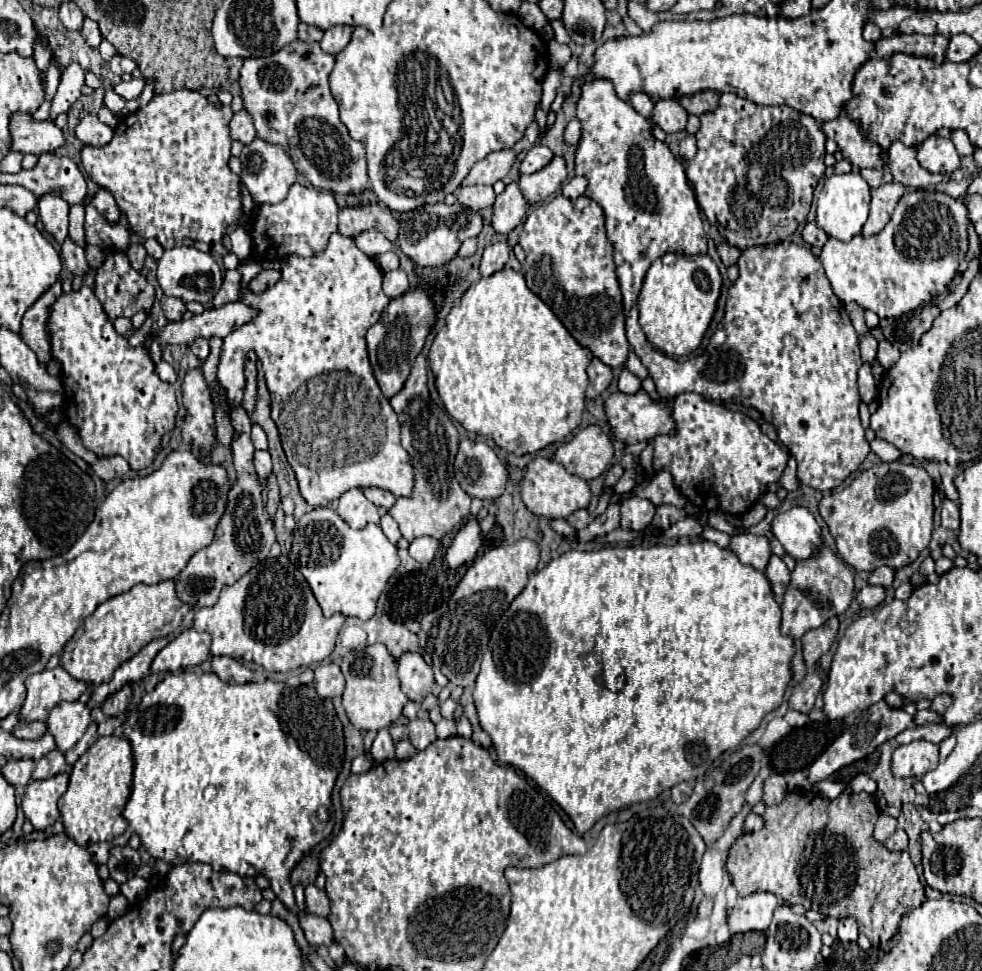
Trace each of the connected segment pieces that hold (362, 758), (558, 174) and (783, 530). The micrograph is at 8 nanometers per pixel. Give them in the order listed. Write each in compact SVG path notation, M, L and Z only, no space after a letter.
M360 754L360 756L352 762L352 772L354 772L354 774L362 774L362 772L368 772L372 766L374 766L374 762L372 762L366 754Z
M554 156L554 160L548 166L544 166L542 170L534 174L522 174L518 180L518 186L526 202L536 204L548 198L550 194L554 194L562 186L564 180L566 180L566 162L564 158Z
M802 506L778 514L772 522L772 532L784 546L786 554L796 560L808 560L824 544L816 518Z

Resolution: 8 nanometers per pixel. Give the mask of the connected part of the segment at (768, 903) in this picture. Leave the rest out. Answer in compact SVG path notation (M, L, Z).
M754 892L738 900L738 910L732 910L728 916L728 926L732 934L766 930L772 922L774 910L780 906L780 900L770 892Z

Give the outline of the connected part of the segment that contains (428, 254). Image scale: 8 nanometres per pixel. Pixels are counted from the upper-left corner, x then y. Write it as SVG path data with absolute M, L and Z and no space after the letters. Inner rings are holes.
M444 202L426 204L400 216L398 246L410 260L414 260L414 264L440 268L448 264L452 258L456 258L462 242L472 236L478 236L480 230L482 230L482 216L470 208L464 208L462 204L454 206L446 206Z

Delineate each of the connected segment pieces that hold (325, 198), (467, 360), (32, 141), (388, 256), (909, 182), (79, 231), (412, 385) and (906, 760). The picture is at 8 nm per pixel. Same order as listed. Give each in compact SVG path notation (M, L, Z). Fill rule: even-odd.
M296 182L282 202L258 206L252 226L252 240L256 244L254 256L258 260L282 260L290 254L312 256L326 248L334 232L338 232L338 204L334 194Z
M502 268L498 272L494 272L488 278L482 278L480 282L472 284L460 298L458 304L452 306L452 310L446 316L446 324L442 330L438 330L432 348L430 348L430 366L436 378L436 388L438 394L448 410L448 414L458 420L468 432L480 434L480 436L488 436L496 442L496 446L500 446L506 452L512 452L516 456L522 454L534 454L538 450L542 450L544 446L552 444L552 442L562 442L574 428L578 428L580 420L582 420L582 412L584 412L584 402L586 402L586 386L588 386L588 376L586 376L586 368L590 364L590 350L580 346L572 334L564 328L564 324L558 320L558 316L526 286L522 272L516 272L512 268Z
M14 116L10 122L12 132L12 150L18 152L32 152L36 156L54 152L60 146L66 144L62 128L58 128L54 122L34 122L32 116Z
M386 252L386 254L382 254L382 256L378 256L378 266L382 268L382 272L390 272L390 270L396 270L398 268L398 256L396 256L396 252Z
M894 142L888 148L886 164L894 176L894 182L900 182L908 188L928 188L938 182L948 182L950 176L932 174L928 170L920 170L916 160L916 146L904 146L902 142Z
M86 196L84 202L70 208L70 238L72 238L72 242L76 242L82 248L86 246L86 242L84 242L84 208L88 202L90 202L90 196Z
M420 354L412 372L404 384L404 388L390 400L392 408L398 414L402 426L402 446L410 452L414 466L414 492L410 498L398 498L390 508L390 516L398 522L402 536L412 542L420 536L442 538L454 526L462 522L464 516L470 514L470 496L460 488L454 478L454 456L458 450L458 430L452 424L446 410L432 402L428 392L428 374L426 374L426 358Z
M914 740L898 746L892 754L892 774L896 778L920 778L938 766L938 746L928 740Z

